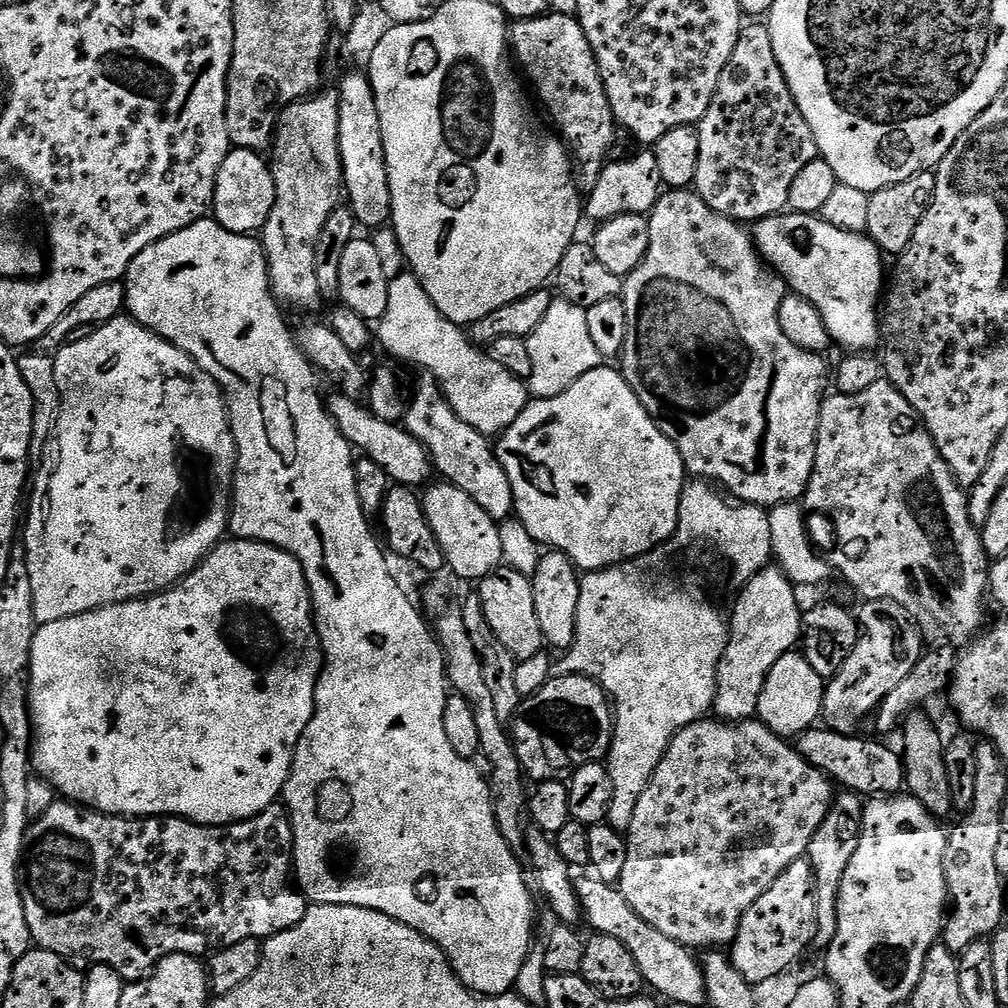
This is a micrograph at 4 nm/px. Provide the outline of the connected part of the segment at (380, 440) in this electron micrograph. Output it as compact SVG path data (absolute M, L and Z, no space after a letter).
M347 394L339 395L332 397L329 395L326 407L334 418L338 430L342 430L342 434L357 453L377 463L393 485L416 490L419 489L419 484L427 485L433 479L431 476L434 476L434 467L432 461L428 459L428 452L422 446L422 442L418 442L418 438L410 435L407 428L399 423L391 424L378 418L360 400L350 398Z

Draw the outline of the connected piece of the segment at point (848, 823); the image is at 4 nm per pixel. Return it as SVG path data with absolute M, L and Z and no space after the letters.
M841 791L833 799L822 826L818 828L808 847L806 858L811 861L812 869L816 874L816 938L814 944L815 947L820 947L820 950L826 950L834 942L834 934L838 926L836 900L840 896L846 866L850 866L850 858L854 858L860 845L864 825L864 805L865 801L856 793Z

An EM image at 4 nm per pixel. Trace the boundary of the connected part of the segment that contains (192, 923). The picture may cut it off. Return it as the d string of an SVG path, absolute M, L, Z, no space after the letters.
M63 798L57 799L55 804L51 804L47 811L43 813L28 829L28 840L30 841L30 855L26 860L26 896L24 901L26 906L26 920L30 926L33 941L46 952L53 952L64 957L69 962L77 962L76 960L85 960L85 965L105 964L114 970L118 970L118 974L126 982L133 980L143 980L156 963L162 958L166 958L170 954L186 954L187 956L195 956L197 958L207 957L213 952L220 952L223 948L234 946L243 940L263 941L265 938L278 934L282 930L290 930L294 926L298 926L298 922L302 922L302 918L308 913L310 901L299 887L294 886L294 843L292 841L292 817L283 803L277 802L271 804L265 812L260 812L257 816L251 816L248 820L238 820L235 824L225 824L223 826L213 826L211 824L196 824L192 820L185 820L182 816L150 816L147 818L137 818L134 816L107 816L105 812L95 812L92 808L86 808L82 804L74 804Z

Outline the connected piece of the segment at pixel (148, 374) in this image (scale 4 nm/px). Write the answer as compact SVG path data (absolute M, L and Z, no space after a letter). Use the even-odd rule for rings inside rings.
M124 314L84 335L76 338L81 340L73 339L68 342L73 344L66 345L54 356L60 391L60 417L56 434L47 445L49 448L44 458L44 466L37 478L36 475L34 478L36 493L32 496L32 509L29 512L27 509L26 512L28 529L25 532L23 529L22 532L22 547L30 570L30 584L34 586L37 625L58 622L62 618L86 614L90 610L98 610L111 604L143 600L146 596L165 592L167 588L172 588L185 576L189 576L212 549L225 539L229 531L232 477L236 475L236 443L232 437L232 426L228 423L228 405L214 378L210 378L210 374L199 368L196 361L191 360L182 349L175 348L171 342ZM74 470L77 473L76 483L66 484Z

